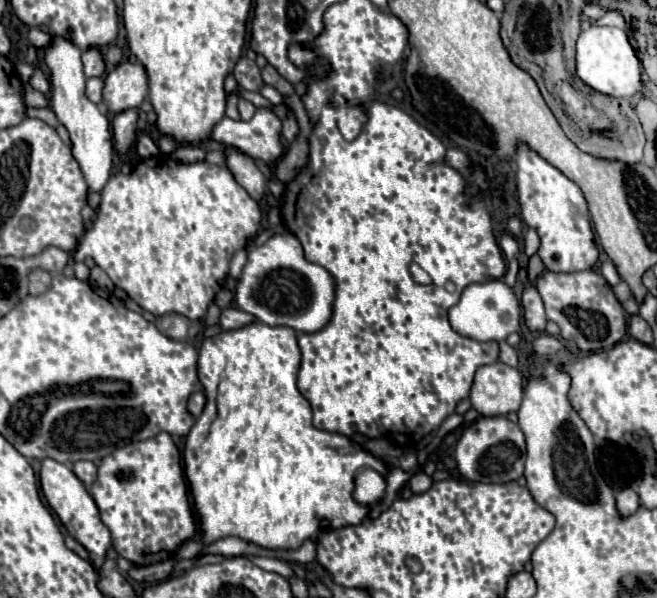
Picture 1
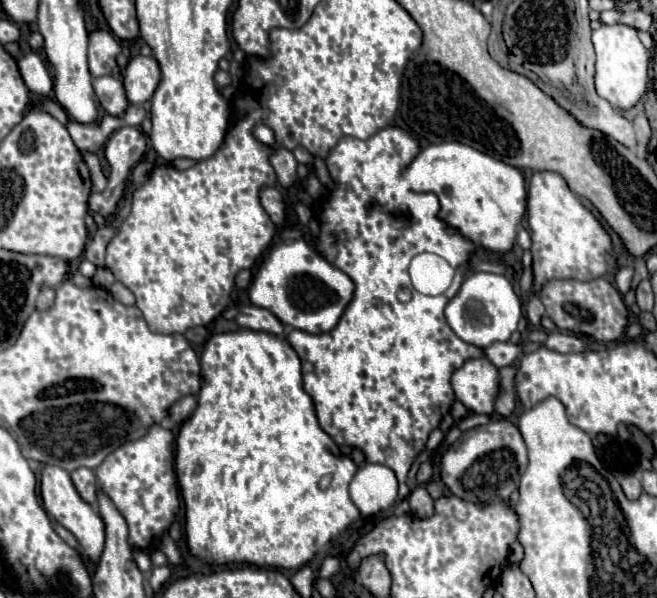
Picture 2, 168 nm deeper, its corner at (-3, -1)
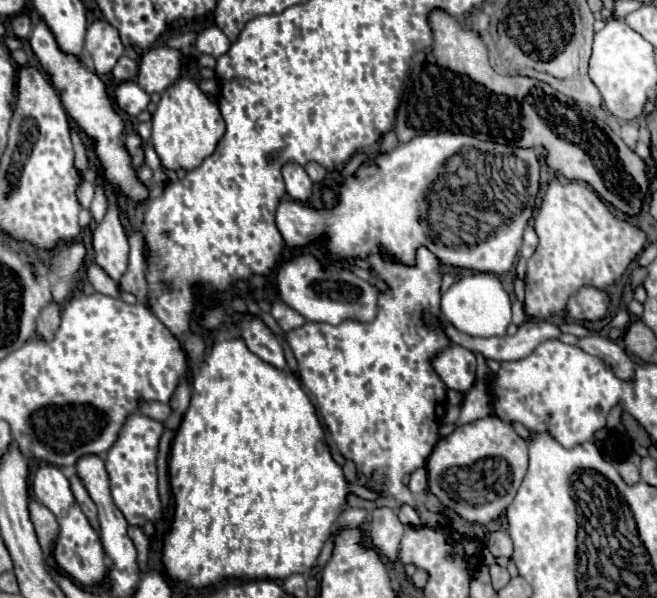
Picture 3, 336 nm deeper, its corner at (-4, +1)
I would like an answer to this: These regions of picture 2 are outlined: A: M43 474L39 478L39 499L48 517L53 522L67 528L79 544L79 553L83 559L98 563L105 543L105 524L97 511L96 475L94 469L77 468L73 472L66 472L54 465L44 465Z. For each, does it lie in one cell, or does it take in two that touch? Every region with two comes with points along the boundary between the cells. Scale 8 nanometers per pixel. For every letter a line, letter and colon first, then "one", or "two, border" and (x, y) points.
A: two, border (70, 473), (70, 479), (78, 495), (96, 509)

